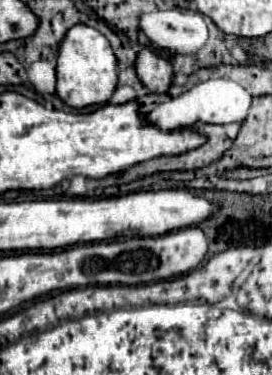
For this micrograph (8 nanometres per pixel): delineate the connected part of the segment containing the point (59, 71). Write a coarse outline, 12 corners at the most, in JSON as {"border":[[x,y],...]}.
{"border":[[94,27],[60,47],[56,95],[82,109],[110,101],[118,61]]}

